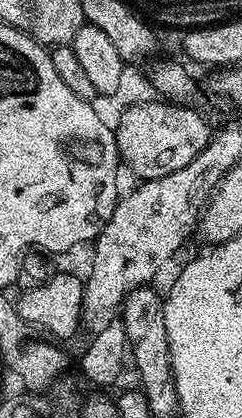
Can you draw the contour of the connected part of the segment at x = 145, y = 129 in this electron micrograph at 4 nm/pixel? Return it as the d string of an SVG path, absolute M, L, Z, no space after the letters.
M155 101L159 103L135 103L119 119L119 127L114 128L115 144L119 150L119 157L124 168L127 167L136 175L136 180L156 179L166 177L169 173L177 173L177 169L189 165L197 153L206 149L211 140L213 127L210 127L191 105L176 105L171 101Z

